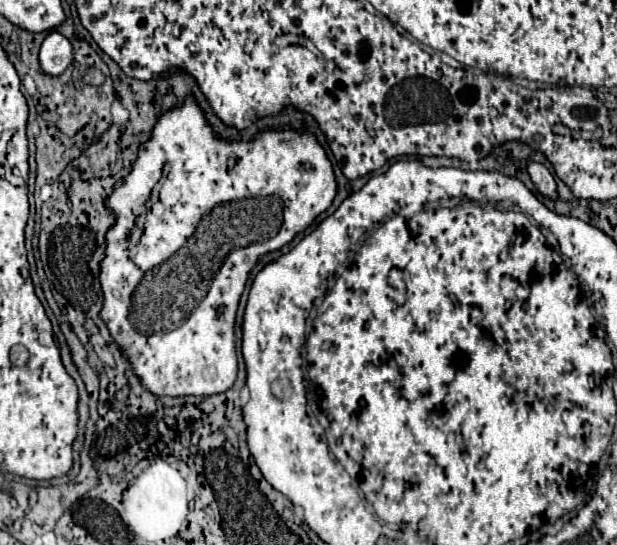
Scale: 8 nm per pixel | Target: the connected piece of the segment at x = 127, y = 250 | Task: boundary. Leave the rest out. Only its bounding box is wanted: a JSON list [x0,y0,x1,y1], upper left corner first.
[100,97,336,397]

